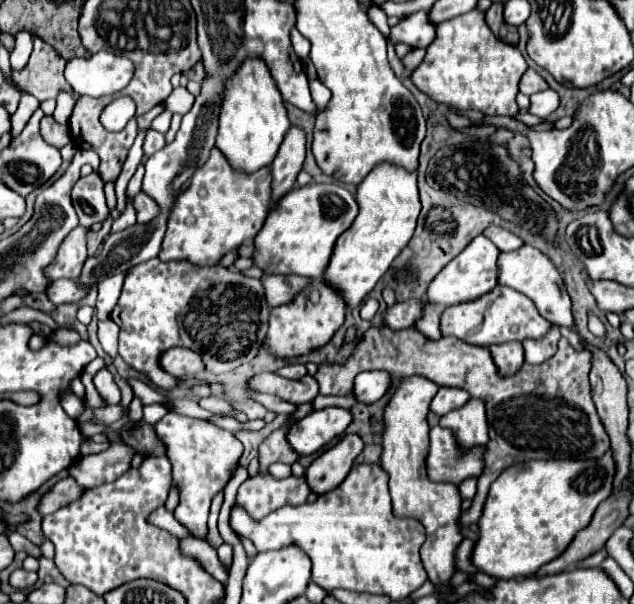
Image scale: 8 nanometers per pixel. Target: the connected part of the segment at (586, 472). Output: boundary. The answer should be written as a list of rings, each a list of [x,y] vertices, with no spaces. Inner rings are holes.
[[[612,451],[600,459],[524,461],[504,469],[490,485],[478,523],[480,539],[472,553],[474,565],[496,579],[534,575],[542,565],[562,555],[574,535],[590,523],[596,507],[610,497],[614,477]]]

